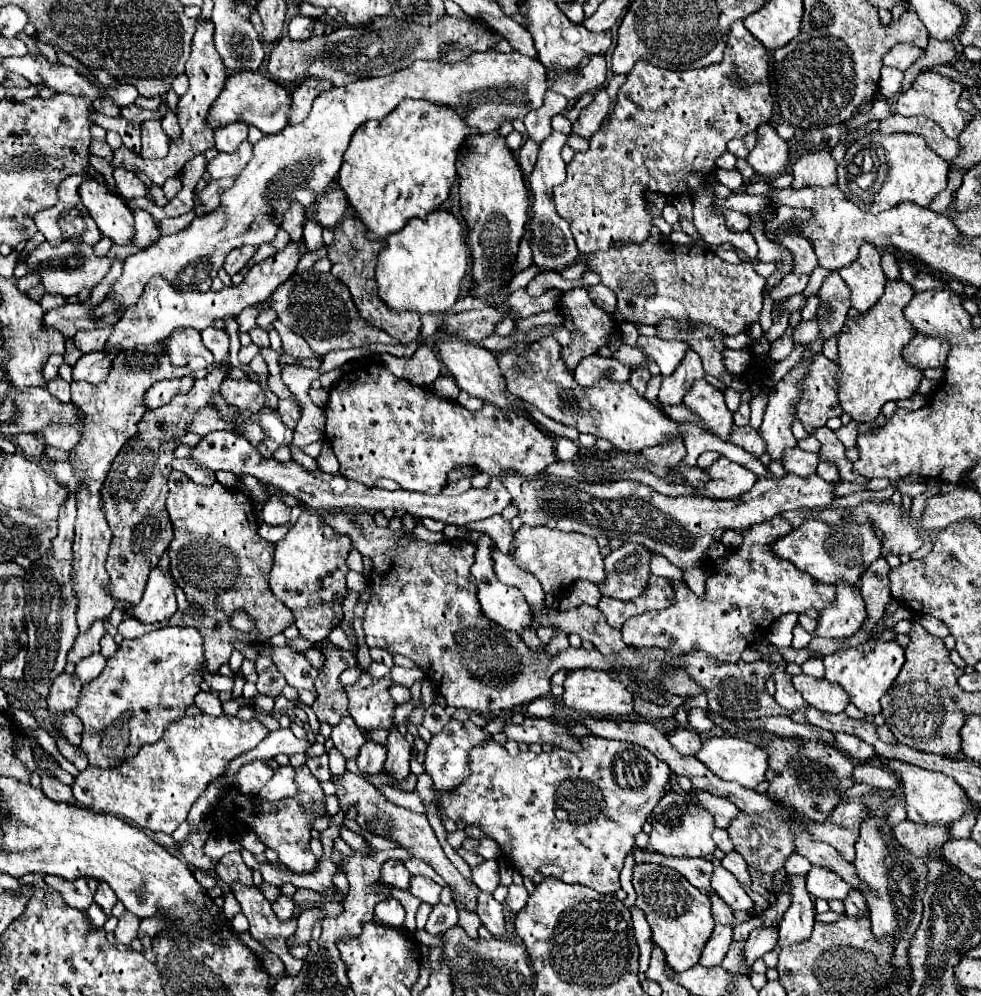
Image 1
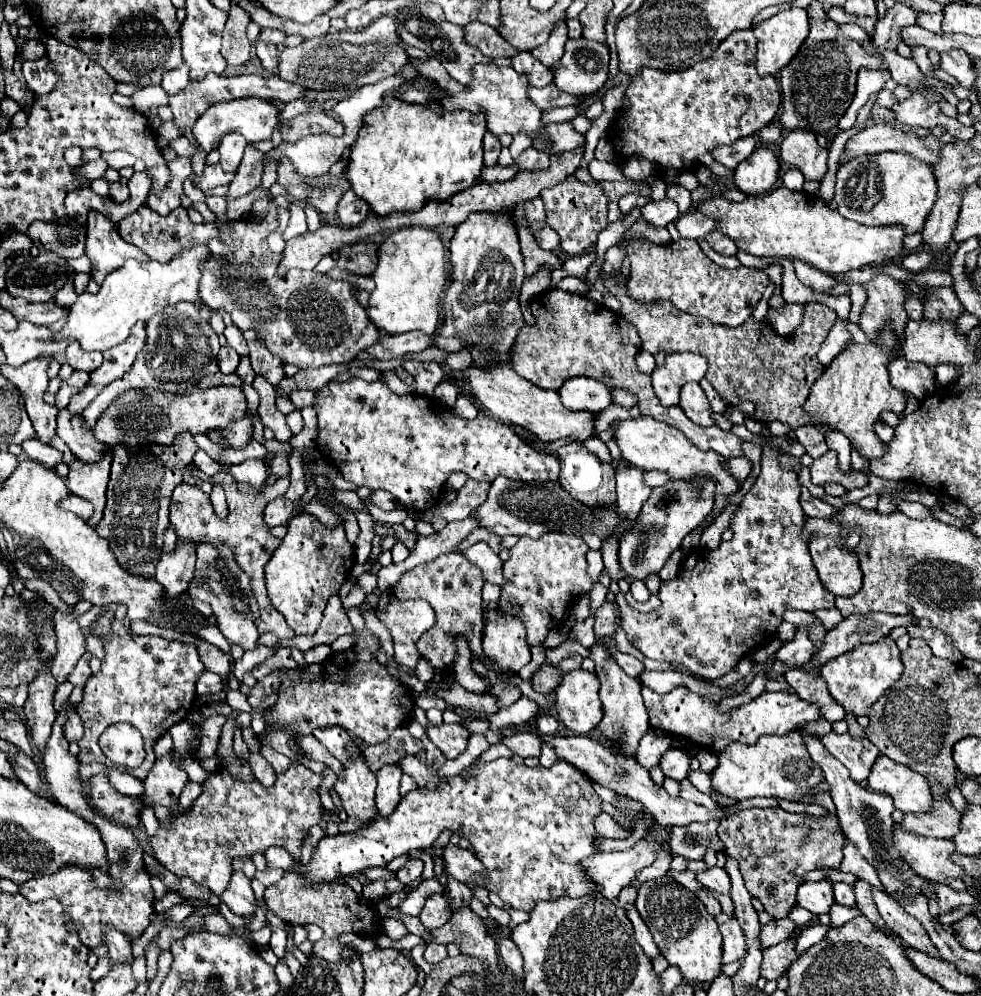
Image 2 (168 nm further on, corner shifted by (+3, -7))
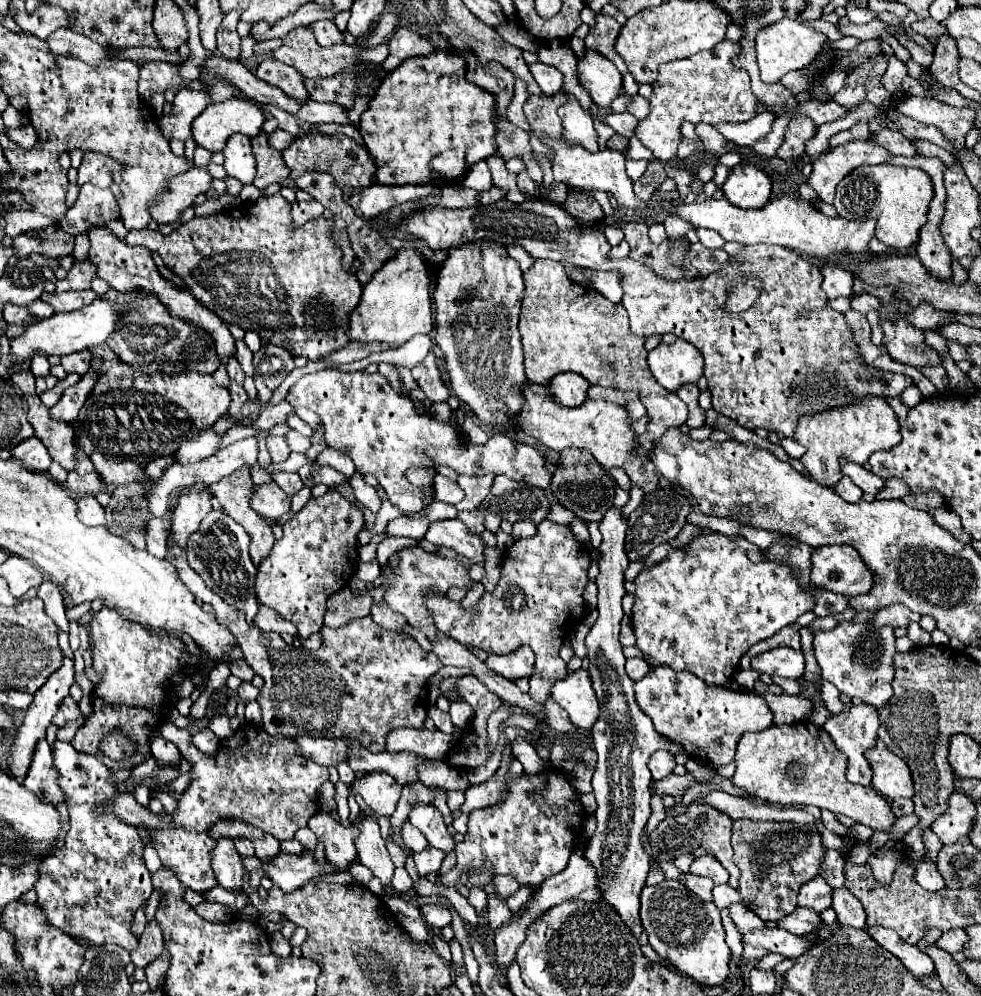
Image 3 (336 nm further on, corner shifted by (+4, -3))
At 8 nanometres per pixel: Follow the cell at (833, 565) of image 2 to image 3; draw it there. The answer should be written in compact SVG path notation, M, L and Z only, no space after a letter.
M822 546L812 554L812 582L846 596L866 594L872 588L872 572L850 546Z

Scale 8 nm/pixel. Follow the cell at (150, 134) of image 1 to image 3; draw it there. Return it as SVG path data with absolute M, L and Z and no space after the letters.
M92 184L80 186L80 194L74 206L68 210L66 218L60 220L60 226L68 234L86 234L92 226L104 226L110 220L118 220L120 210L114 194L106 188L100 190Z

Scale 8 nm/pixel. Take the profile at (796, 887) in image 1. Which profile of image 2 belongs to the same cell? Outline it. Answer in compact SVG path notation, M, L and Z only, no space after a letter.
M797 936L789 938L787 942L781 942L777 946L771 946L771 948L765 948L763 950L761 976L765 980L775 980L775 978L783 976L789 970L789 966L797 960L795 940L797 940Z

